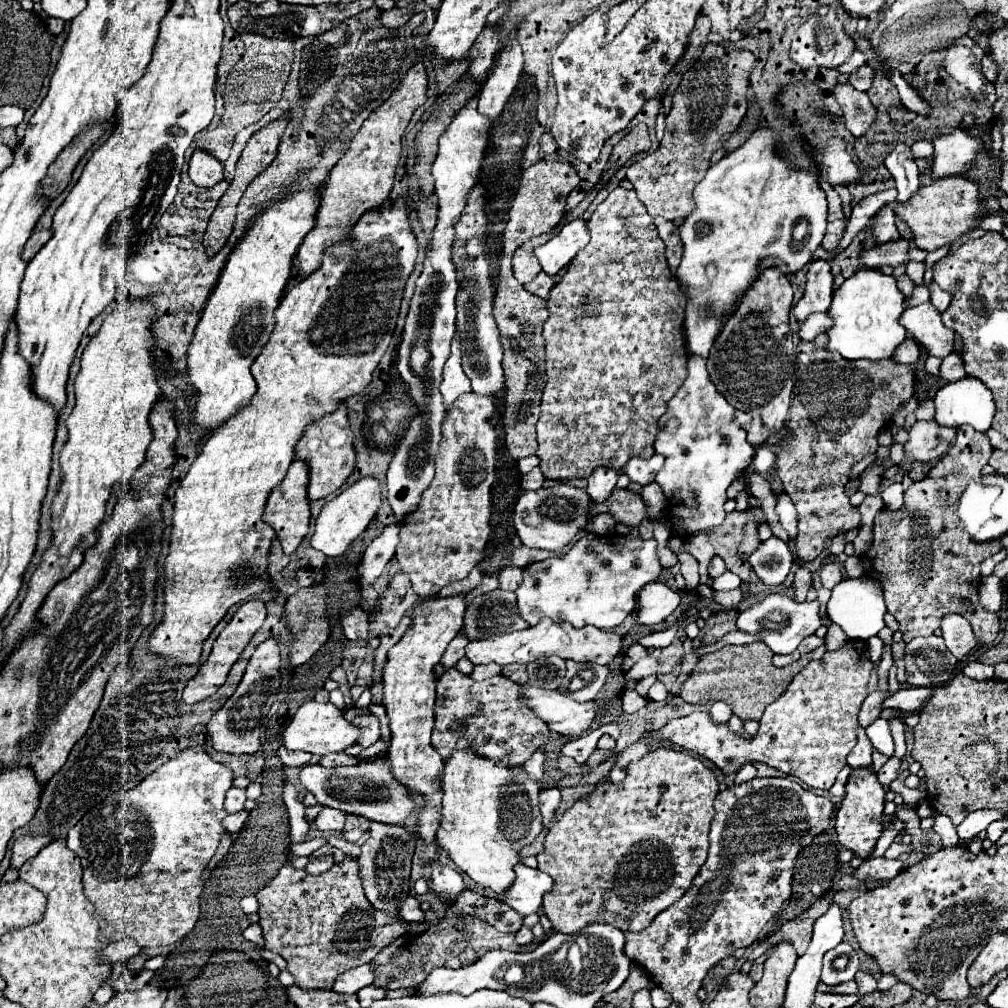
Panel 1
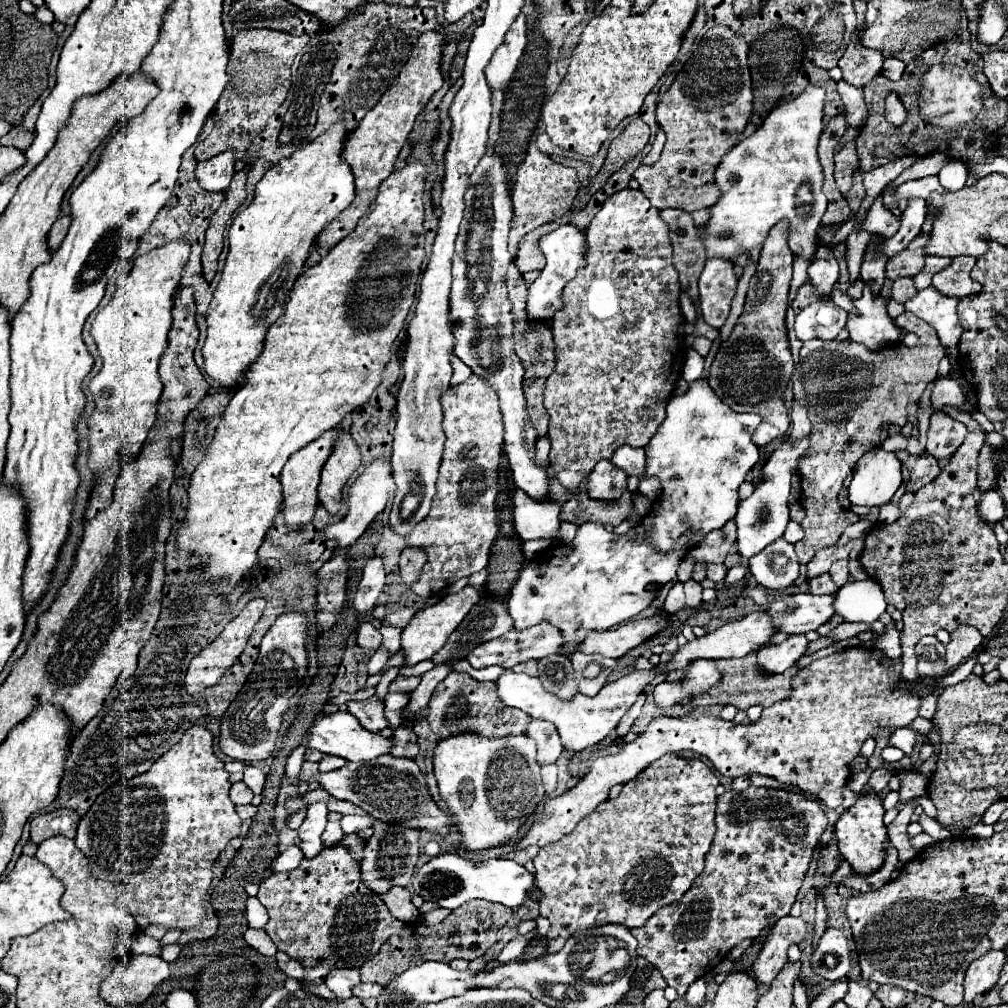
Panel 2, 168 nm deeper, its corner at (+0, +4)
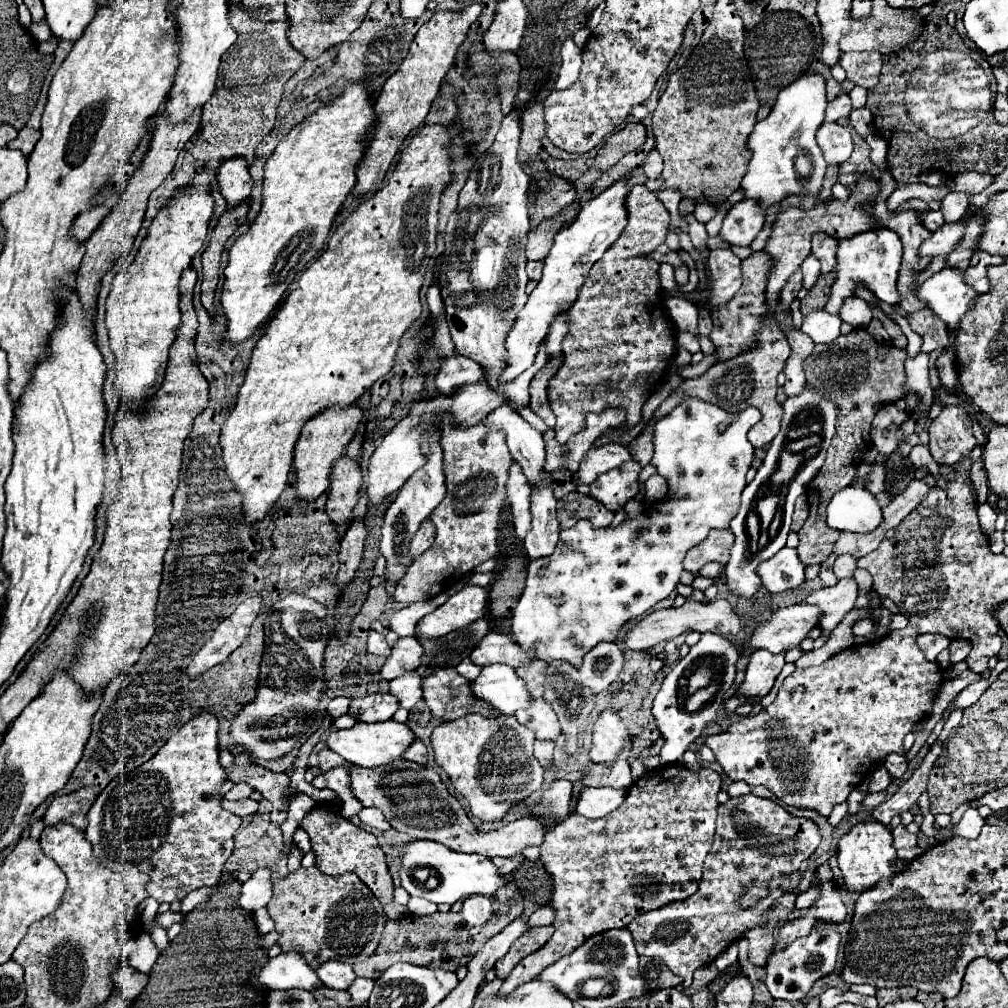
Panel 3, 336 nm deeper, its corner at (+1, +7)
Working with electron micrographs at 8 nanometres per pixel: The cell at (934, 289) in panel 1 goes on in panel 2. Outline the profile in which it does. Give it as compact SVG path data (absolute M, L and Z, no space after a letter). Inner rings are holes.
M968 255L954 257L946 269L942 269L940 273L936 273L932 277L932 287L946 297L958 297L958 299L978 293L982 287L970 279L974 261L976 259L968 257Z

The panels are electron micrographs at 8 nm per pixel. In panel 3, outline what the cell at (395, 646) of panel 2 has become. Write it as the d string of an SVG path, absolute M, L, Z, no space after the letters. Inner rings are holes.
M429 600L427 602L419 602L419 604L411 604L411 606L407 606L407 608L403 608L403 610L399 610L399 612L393 614L389 628L393 632L397 632L399 636L413 636L417 622L425 614L433 612L435 608L437 608L437 604L435 602L429 602Z

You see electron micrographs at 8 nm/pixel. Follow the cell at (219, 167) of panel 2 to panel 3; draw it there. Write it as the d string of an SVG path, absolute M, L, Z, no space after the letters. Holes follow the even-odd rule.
M227 158L221 162L217 170L217 182L221 194L229 202L229 206L251 204L251 188L253 180L247 170L247 162L243 158Z

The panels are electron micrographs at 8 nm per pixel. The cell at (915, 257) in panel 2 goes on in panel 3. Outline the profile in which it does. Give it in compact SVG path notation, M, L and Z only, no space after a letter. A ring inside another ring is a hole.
M963 222L943 224L943 228L933 232L931 240L927 240L927 244L923 244L919 254L921 256L941 256L941 254L947 256L949 252L955 250L955 246L963 240L963 236L965 236Z

